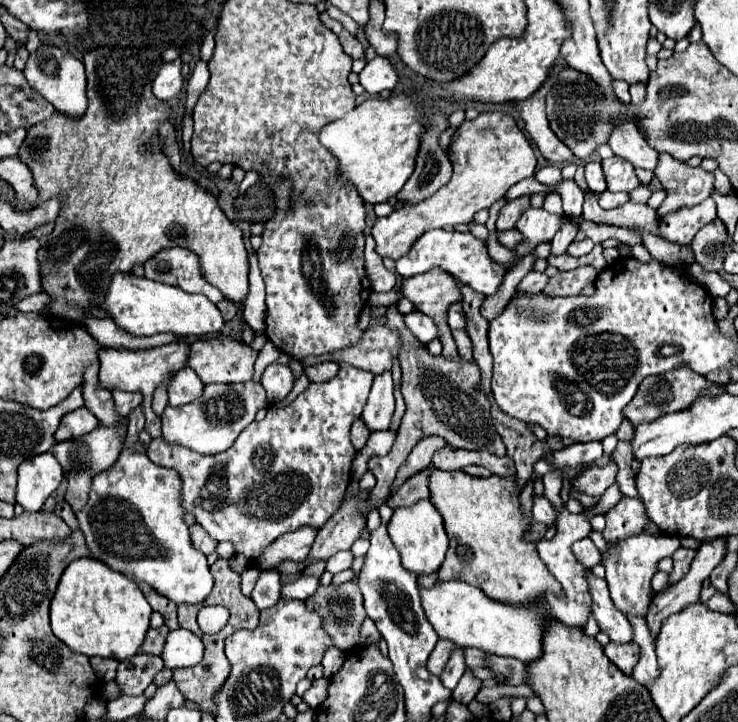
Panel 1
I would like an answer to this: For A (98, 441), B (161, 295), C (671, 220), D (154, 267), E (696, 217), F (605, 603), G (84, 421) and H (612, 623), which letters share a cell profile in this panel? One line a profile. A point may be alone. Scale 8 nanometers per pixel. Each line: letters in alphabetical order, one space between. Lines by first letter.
A
B
C E
D
F H
G

